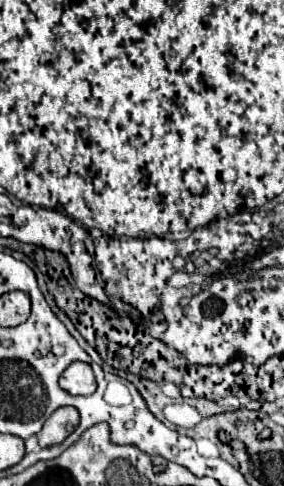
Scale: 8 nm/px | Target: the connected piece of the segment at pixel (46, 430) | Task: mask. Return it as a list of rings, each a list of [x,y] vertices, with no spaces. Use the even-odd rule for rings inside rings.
[[[61,407],[57,409],[43,425],[41,433],[37,435],[41,447],[59,445],[73,429],[79,425],[79,411],[75,407]]]

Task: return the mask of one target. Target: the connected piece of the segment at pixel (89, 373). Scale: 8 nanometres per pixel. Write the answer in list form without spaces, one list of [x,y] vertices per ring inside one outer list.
[[[75,361],[71,363],[59,377],[59,385],[61,389],[69,391],[71,395],[91,395],[97,389],[95,383],[95,375],[89,363],[83,361]]]

